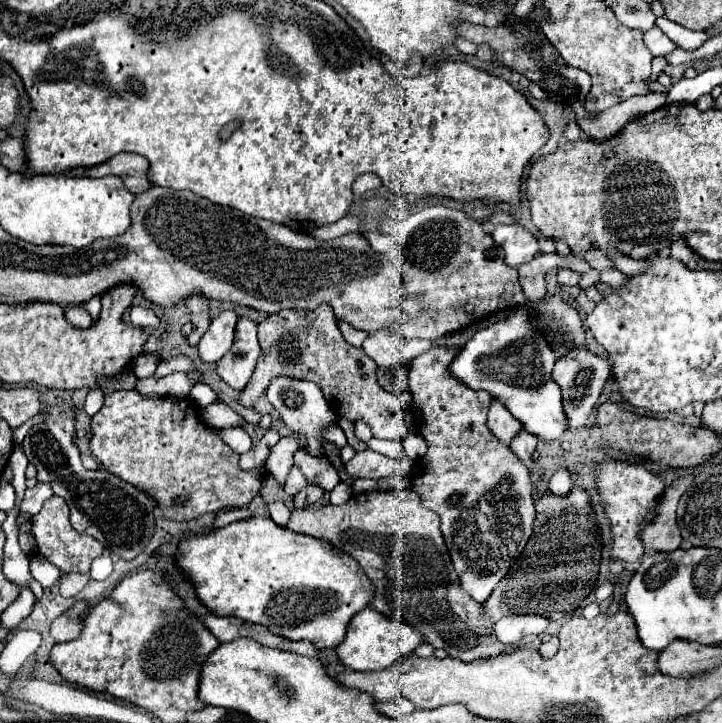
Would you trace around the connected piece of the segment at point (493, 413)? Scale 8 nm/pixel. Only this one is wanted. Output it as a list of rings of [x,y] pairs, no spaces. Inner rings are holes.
[[[492,400],[490,404],[490,412],[488,412],[488,428],[492,430],[492,434],[496,438],[500,438],[502,442],[510,444],[510,440],[520,432],[520,422],[510,414],[510,410],[506,410],[506,406],[502,406],[502,402]]]

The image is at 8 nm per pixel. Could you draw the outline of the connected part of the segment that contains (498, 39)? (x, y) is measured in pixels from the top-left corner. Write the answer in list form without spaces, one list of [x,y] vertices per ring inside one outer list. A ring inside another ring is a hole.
[[[510,14],[504,24],[496,26],[496,28],[488,28],[488,26],[476,26],[470,22],[456,22],[454,30],[468,42],[474,44],[488,44],[494,60],[498,60],[500,64],[520,72],[522,76],[526,76],[530,82],[540,84],[540,88],[548,94],[548,98],[558,104],[564,106],[568,110],[572,110],[576,114],[576,120],[582,120],[584,114],[584,98],[590,90],[590,76],[578,68],[568,66],[562,56],[558,54],[558,50],[552,46],[552,42],[542,34],[542,30],[530,20],[530,18],[518,18],[514,14]]]

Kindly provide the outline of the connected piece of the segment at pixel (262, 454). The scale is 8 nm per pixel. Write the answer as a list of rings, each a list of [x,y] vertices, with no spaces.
[[[275,428],[267,430],[266,434],[262,436],[262,440],[256,446],[252,446],[250,452],[246,452],[246,454],[240,456],[240,462],[238,462],[240,468],[244,472],[258,472],[260,474],[260,480],[264,484],[266,478],[268,478],[268,472],[264,472],[266,470],[266,458],[270,454],[270,448],[278,442],[278,438],[280,437],[280,434],[278,434]]]

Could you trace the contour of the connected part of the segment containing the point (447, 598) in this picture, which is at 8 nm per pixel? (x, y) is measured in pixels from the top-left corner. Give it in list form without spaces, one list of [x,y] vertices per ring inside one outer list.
[[[410,488],[392,492],[372,490],[352,496],[342,506],[326,504],[326,506],[294,508],[290,522],[286,526],[294,532],[310,534],[314,538],[324,538],[342,552],[354,556],[354,560],[364,568],[366,576],[376,586],[376,596],[370,606],[380,610],[388,618],[394,618],[398,622],[410,622],[434,648],[444,648],[448,656],[458,658],[462,662],[474,662],[478,658],[492,658],[506,652],[508,654],[514,652],[498,638],[494,638],[494,622],[486,618],[484,608],[478,602],[474,602],[470,596],[464,594],[464,588],[460,586],[460,578],[452,566],[448,548],[442,538],[440,518],[436,512],[428,510],[422,504],[422,498],[414,494],[414,490]]]

